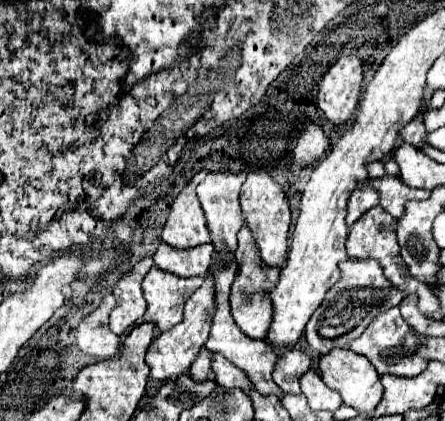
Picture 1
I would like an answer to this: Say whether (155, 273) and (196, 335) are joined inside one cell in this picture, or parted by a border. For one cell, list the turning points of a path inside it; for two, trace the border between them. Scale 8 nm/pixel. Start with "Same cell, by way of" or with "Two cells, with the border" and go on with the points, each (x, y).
Two cells, with the border (161, 332), (172, 329), (174, 324), (180, 323), (183, 320), (185, 301), (201, 287), (206, 277)

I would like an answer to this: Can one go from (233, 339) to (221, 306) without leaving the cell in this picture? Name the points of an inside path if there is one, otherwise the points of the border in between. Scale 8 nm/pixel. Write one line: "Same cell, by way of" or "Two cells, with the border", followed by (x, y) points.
Same cell, by way of (223, 323)

